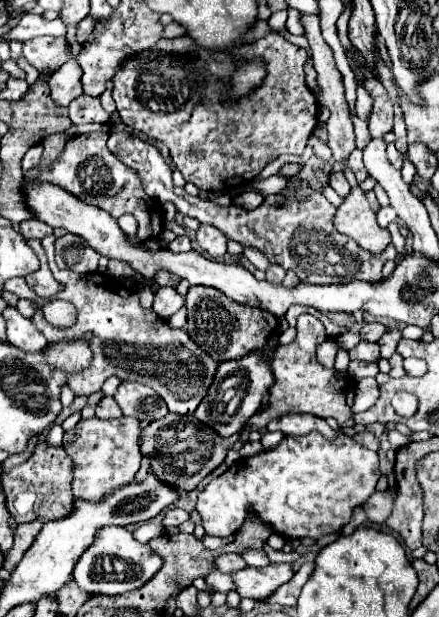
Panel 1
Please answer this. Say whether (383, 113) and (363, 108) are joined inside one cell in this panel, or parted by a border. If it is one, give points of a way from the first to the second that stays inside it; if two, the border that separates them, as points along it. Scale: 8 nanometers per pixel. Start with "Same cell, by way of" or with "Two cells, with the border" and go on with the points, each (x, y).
Two cells, with the border (362, 85), (374, 99), (374, 106), (369, 116), (369, 120), (367, 121)

